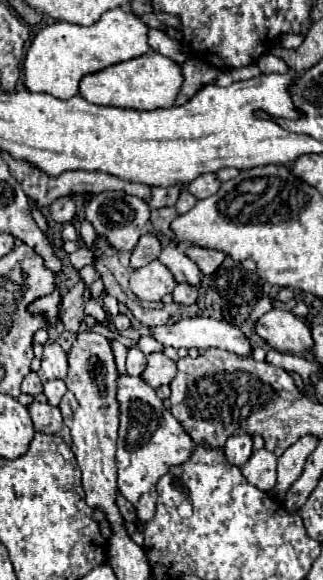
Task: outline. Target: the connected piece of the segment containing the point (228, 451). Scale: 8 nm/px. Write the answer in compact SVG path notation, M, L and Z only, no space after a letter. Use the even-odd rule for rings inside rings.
M249 434L229 436L223 446L223 454L227 462L231 462L233 466L243 466L249 460L251 452L253 452L253 438Z

